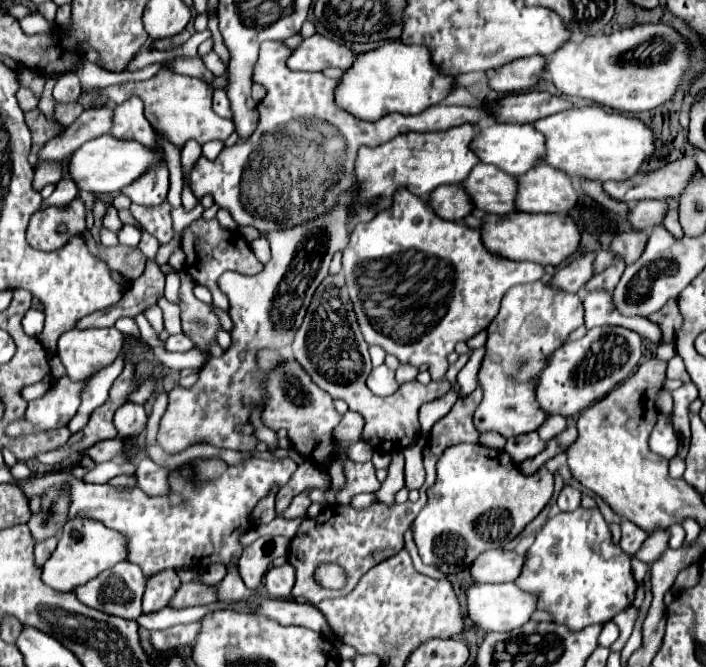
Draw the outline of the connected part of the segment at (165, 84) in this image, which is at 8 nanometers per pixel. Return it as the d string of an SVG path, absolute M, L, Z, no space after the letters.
M160 69L156 77L142 81L140 85L126 85L126 89L112 85L96 91L96 97L104 95L114 103L122 103L132 93L136 93L144 101L144 113L150 125L156 131L160 131L168 141L172 141L176 147L182 147L188 139L196 139L200 145L212 139L226 141L234 131L232 119L222 119L212 111L212 91L202 79L178 75L178 73L172 73L170 69Z

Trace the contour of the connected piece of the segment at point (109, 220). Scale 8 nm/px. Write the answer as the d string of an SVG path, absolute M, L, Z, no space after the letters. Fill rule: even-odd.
M106 205L106 213L102 217L102 225L106 229L112 229L112 231L118 231L122 227L122 221L118 219L118 211L112 205Z

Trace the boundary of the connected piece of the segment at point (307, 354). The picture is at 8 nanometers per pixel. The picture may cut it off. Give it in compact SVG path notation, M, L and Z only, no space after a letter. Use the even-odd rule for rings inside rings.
M342 273L328 275L316 289L312 303L306 311L304 323L292 343L292 355L322 391L326 391L334 399L346 401L350 411L356 411L364 417L366 425L360 435L360 441L372 445L374 451L404 451L420 435L420 405L442 397L450 389L448 379L430 381L428 385L420 385L414 379L400 385L400 389L388 397L372 395L372 391L366 387L366 377L372 369L368 343L362 337L354 305L348 297L348 285Z

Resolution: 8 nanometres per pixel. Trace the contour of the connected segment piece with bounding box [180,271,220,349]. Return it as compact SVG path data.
M180 271L180 311L182 311L182 333L194 341L196 347L206 349L208 341L214 341L214 333L218 329L218 317L210 311L210 307L194 297L194 281Z

